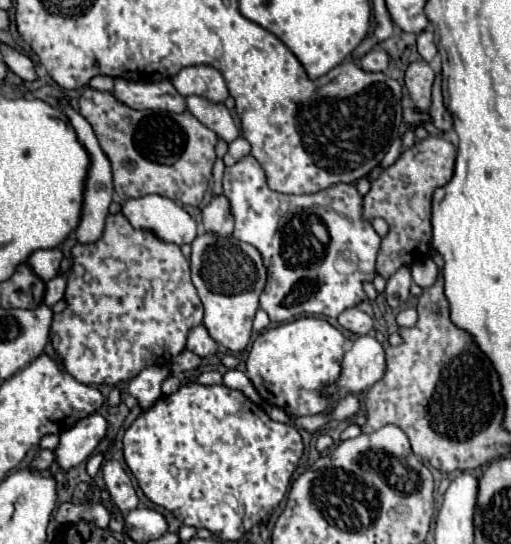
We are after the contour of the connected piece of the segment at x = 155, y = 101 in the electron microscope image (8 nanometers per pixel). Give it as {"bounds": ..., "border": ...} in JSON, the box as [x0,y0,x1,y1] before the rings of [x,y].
{"bounds":[114,78,186,112],"border":[[[124,78],[114,80],[114,98],[122,104],[138,110],[164,110],[164,112],[184,112],[186,98],[178,94],[170,80],[160,82],[130,82]]]}

